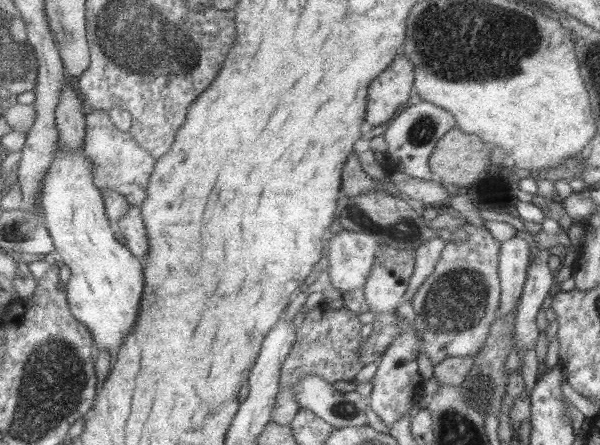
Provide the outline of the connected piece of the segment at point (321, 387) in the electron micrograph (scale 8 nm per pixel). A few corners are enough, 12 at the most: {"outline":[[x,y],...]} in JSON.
{"outline":[[313,374],[296,385],[302,408],[337,428],[367,426],[371,403]]}

